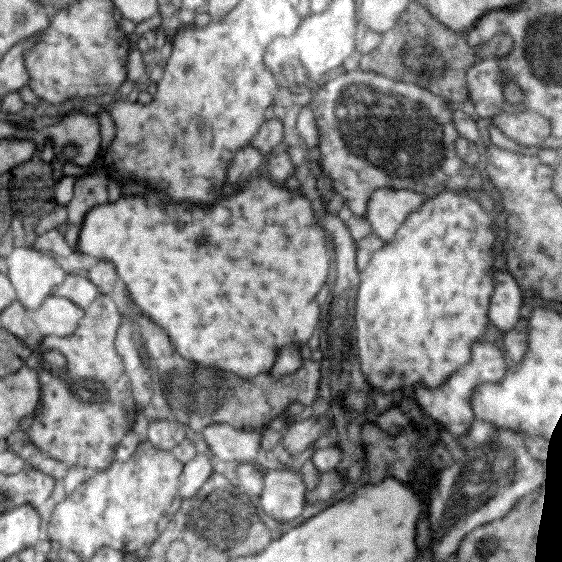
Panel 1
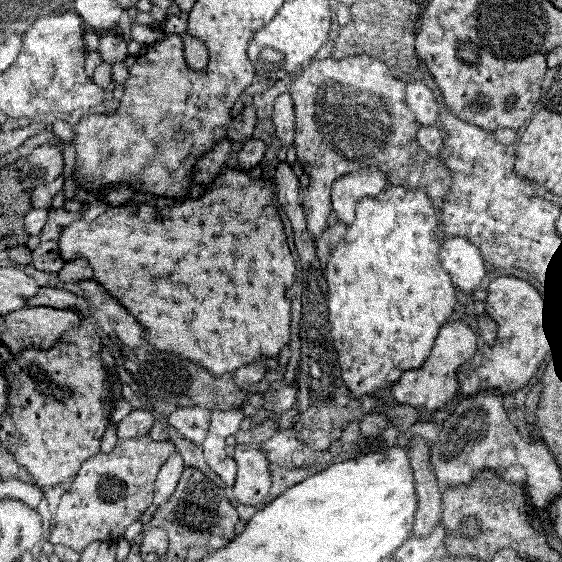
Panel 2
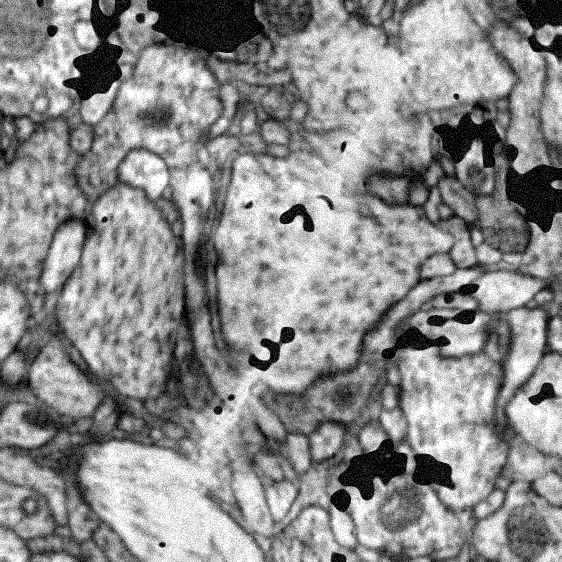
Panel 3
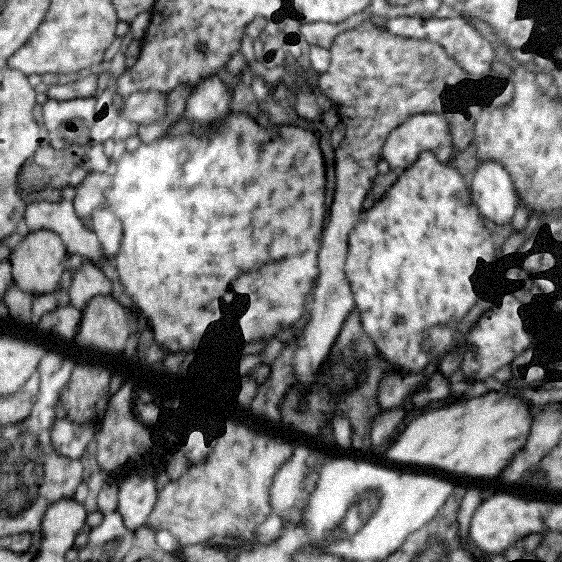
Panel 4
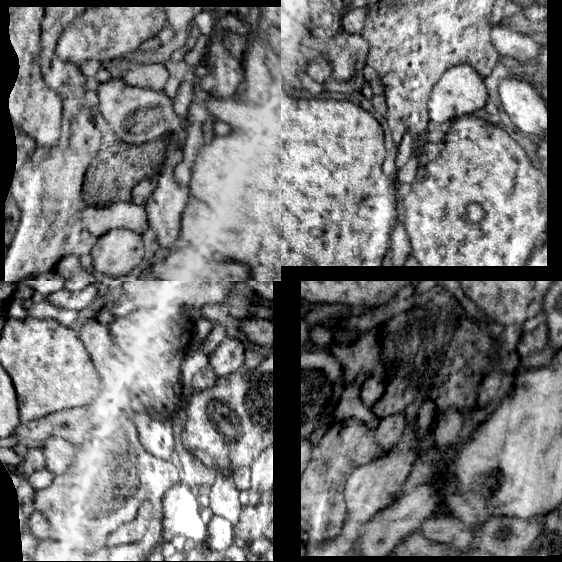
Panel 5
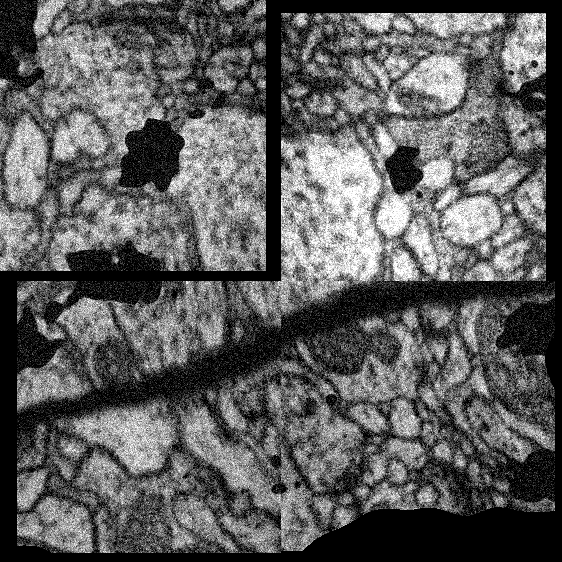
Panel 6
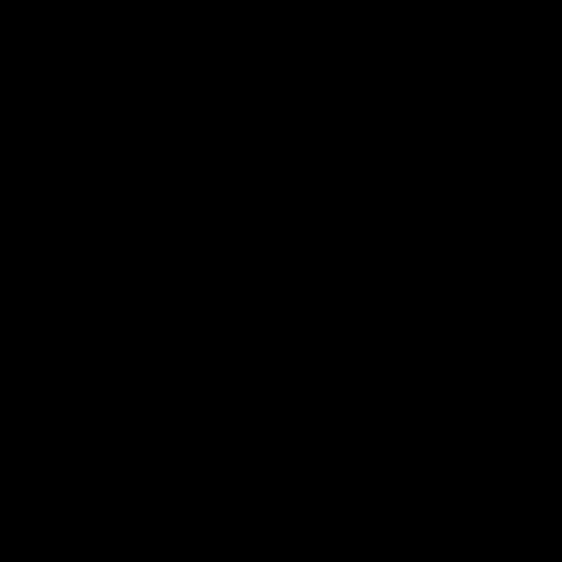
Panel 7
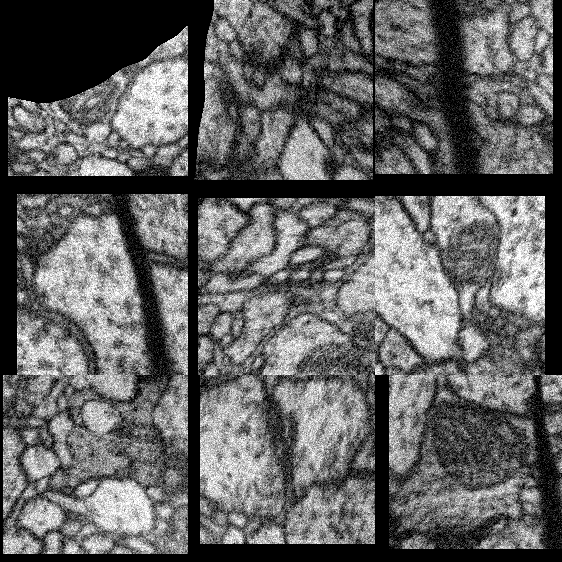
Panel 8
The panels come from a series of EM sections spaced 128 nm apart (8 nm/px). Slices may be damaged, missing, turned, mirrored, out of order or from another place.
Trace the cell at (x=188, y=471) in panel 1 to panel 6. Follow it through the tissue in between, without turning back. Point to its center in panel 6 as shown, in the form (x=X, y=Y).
(x=370, y=419)

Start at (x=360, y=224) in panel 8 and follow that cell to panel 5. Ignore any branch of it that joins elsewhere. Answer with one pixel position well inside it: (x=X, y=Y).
(x=46, y=281)

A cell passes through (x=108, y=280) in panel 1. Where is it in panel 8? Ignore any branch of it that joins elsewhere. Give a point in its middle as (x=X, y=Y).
(x=37, y=460)

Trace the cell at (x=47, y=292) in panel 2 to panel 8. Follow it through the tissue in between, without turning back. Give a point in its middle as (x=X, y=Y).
(x=39, y=517)

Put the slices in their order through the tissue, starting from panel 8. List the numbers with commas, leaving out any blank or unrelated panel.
8, 6, 5, 4, 3, 2, 1

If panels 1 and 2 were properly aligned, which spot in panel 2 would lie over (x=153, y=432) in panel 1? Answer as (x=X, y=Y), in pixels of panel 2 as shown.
(x=132, y=425)

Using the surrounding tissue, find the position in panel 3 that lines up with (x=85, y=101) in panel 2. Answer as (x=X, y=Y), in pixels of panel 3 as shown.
(x=424, y=93)

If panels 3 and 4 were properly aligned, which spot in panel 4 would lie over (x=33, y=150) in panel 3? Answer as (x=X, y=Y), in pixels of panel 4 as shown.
(x=541, y=92)

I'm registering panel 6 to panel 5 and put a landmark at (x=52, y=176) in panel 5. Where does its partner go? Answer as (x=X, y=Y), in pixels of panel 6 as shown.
(x=531, y=129)

